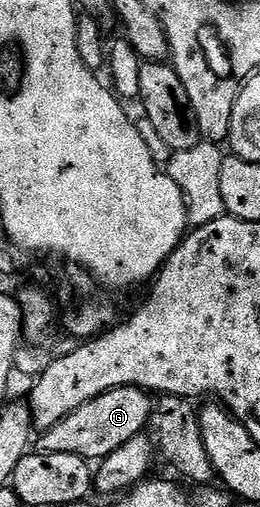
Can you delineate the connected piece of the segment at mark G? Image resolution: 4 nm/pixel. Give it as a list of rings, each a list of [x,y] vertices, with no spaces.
[[[115,386],[113,390],[82,404],[82,408],[70,412],[70,416],[54,424],[54,428],[43,431],[38,438],[39,453],[66,452],[89,460],[102,460],[122,448],[126,440],[134,440],[145,433],[149,429],[153,409],[154,398],[149,391],[141,390],[139,386]]]

